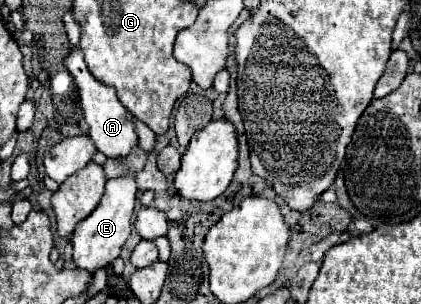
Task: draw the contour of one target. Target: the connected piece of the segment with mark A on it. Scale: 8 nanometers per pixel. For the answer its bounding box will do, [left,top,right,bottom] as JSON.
[65,50,139,160]

